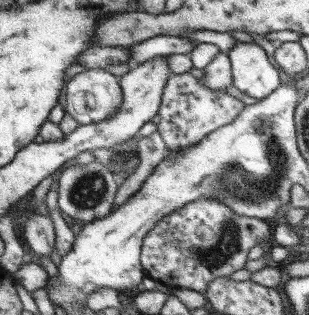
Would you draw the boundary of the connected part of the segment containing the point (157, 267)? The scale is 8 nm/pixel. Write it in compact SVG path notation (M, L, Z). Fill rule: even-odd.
M203 197L161 221L143 241L141 261L146 275L171 290L188 288L206 293L210 282L244 268L254 246L270 248L274 243L273 222L239 216L226 202Z

